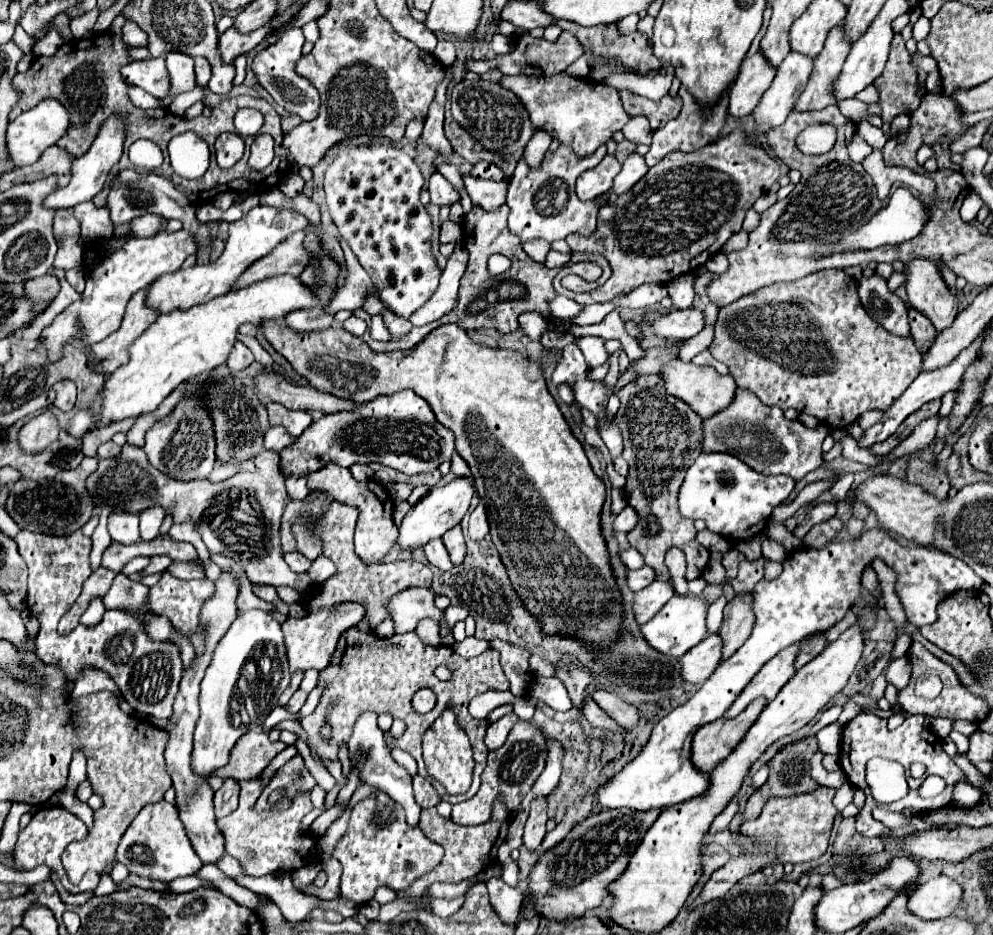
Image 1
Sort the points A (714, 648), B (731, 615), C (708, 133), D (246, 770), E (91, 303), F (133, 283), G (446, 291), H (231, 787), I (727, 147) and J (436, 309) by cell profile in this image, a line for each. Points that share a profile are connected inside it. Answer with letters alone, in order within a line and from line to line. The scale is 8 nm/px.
A
B
C
D
E F
G J
H
I

